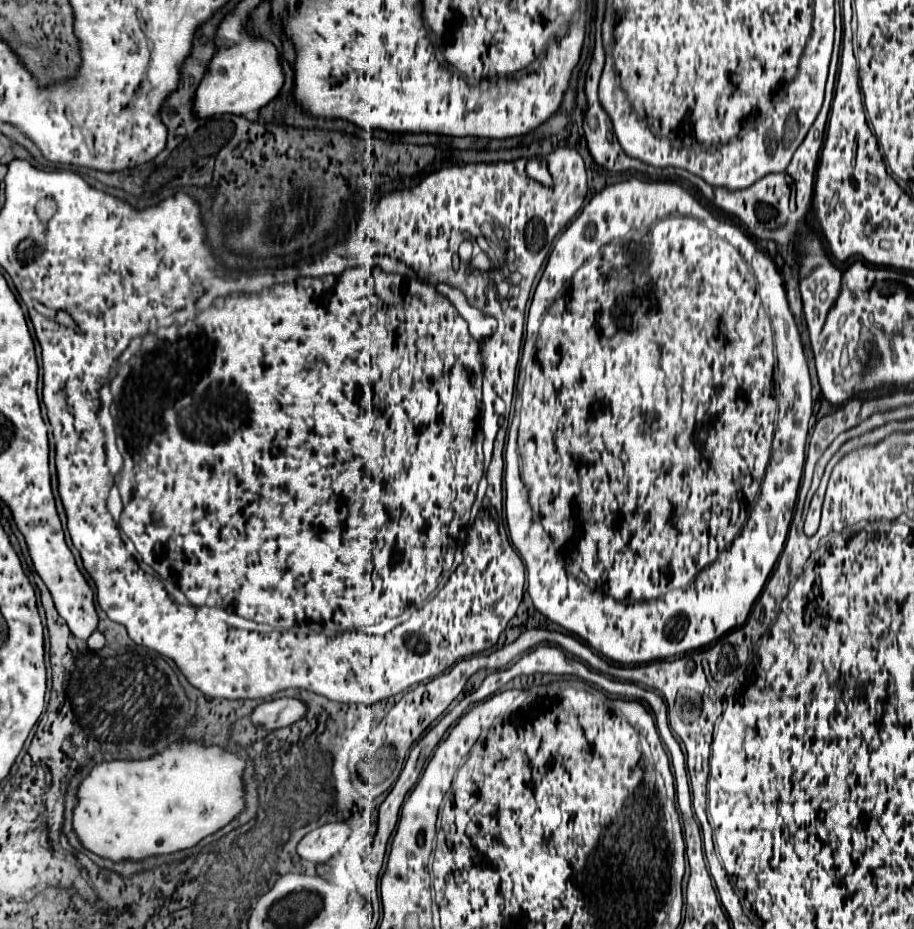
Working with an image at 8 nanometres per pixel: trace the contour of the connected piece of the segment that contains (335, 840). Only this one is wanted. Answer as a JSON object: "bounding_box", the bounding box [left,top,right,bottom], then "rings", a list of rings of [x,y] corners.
{"bounding_box":[297,824,339,864],"rings":[[[325,824],[309,832],[297,846],[303,860],[323,864],[339,852],[339,824]]]}

